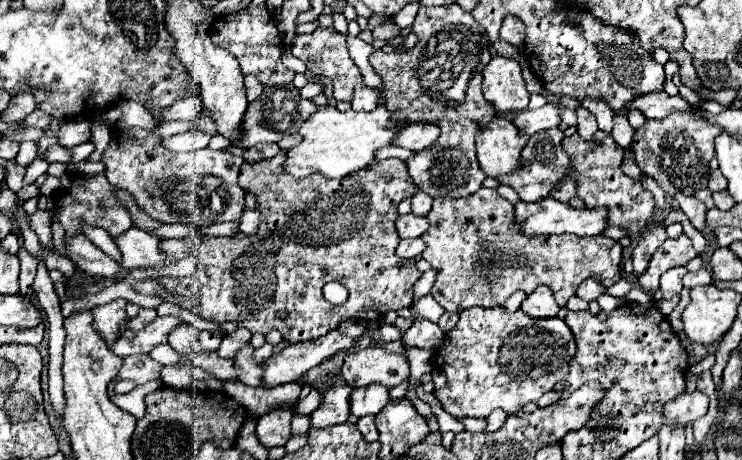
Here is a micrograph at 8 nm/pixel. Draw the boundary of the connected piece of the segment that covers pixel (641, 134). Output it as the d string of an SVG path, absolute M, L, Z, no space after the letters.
M675 112L675 116L665 116L663 120L647 120L645 126L635 130L633 152L639 168L653 176L669 196L679 192L695 194L697 188L707 186L709 162L715 156L715 138L721 132L721 128L707 124L707 120L699 116Z

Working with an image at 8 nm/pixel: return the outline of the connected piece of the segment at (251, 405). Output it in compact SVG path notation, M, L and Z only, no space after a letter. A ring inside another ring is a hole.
M223 380L223 392L243 404L253 416L263 416L279 404L295 404L295 390L301 390L297 382L281 384L275 388L251 388L241 380Z

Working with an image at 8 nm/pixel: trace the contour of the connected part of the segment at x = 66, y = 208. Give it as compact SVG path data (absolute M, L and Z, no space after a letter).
M105 172L99 174L63 174L61 178L61 188L57 188L51 194L51 200L57 208L57 218L59 224L63 226L65 234L69 238L83 234L83 226L99 226L105 228L113 238L121 236L127 232L127 228L133 228L133 218L131 212L125 208L125 204L117 198L117 186L109 184Z

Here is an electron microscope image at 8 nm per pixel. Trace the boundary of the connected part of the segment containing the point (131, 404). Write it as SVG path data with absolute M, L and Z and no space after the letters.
M154 380L143 385L137 386L131 392L124 395L117 395L113 392L109 393L112 402L119 408L129 412L137 419L140 419L145 414L146 405L144 402L145 396L158 388L162 387L162 380Z

